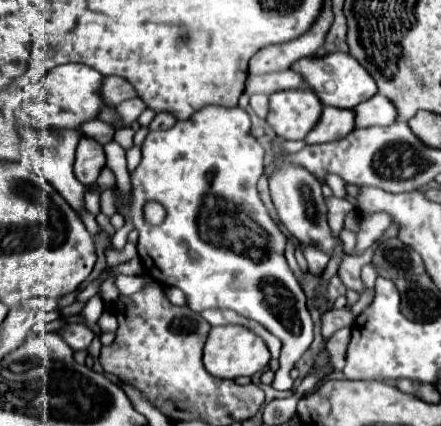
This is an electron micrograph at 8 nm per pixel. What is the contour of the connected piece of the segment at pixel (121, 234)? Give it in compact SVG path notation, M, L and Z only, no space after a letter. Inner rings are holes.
M125 219L124 226L116 231L112 236L112 248L121 250L127 243L127 236L134 229L134 226L130 220Z

